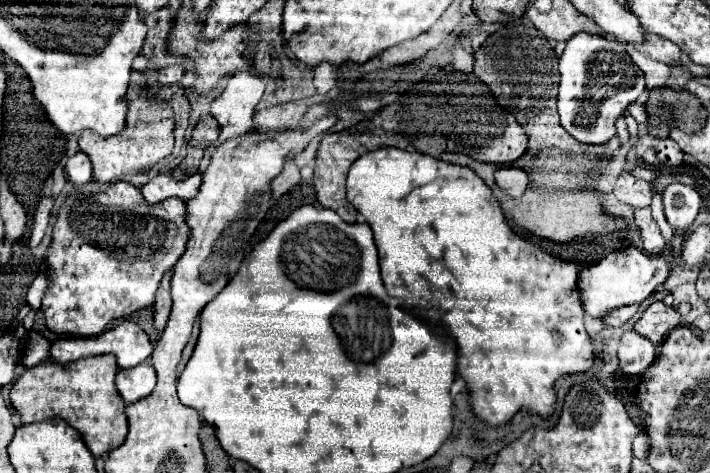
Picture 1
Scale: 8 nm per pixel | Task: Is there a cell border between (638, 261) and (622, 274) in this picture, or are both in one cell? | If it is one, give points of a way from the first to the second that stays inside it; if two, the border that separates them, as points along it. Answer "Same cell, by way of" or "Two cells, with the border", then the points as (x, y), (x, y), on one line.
Same cell, by way of (632, 266)

